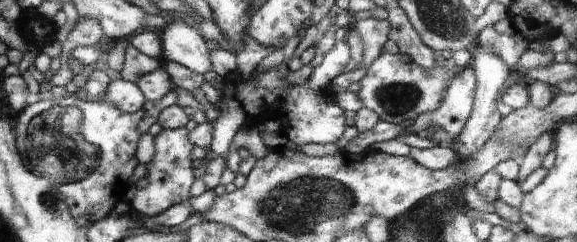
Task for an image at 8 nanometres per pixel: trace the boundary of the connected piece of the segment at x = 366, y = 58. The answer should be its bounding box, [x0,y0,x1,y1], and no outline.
[348,17,389,66]

